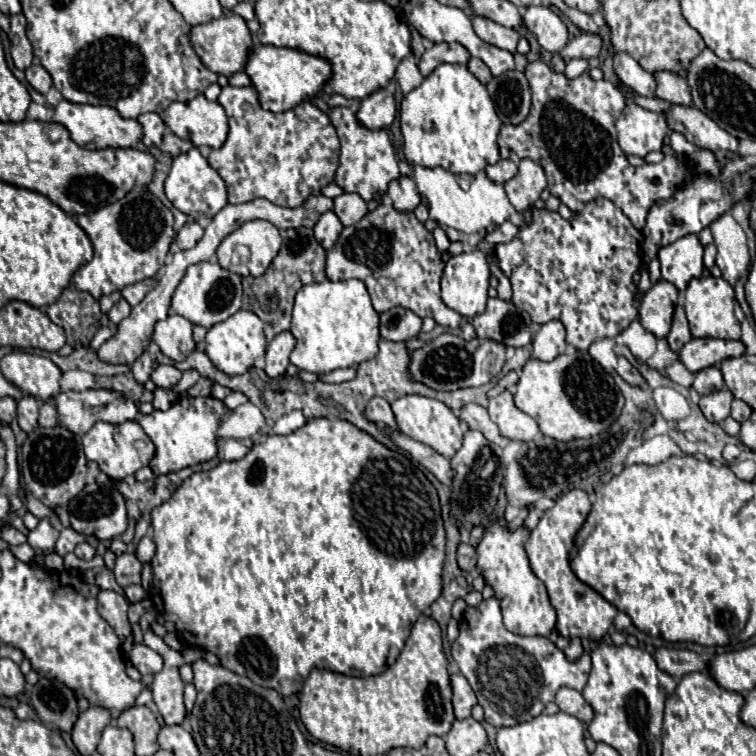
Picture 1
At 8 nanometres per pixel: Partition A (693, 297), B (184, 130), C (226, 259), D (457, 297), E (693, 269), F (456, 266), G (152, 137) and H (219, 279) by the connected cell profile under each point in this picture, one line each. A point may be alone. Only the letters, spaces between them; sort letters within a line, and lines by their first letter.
A
B
C
D F
E
G
H

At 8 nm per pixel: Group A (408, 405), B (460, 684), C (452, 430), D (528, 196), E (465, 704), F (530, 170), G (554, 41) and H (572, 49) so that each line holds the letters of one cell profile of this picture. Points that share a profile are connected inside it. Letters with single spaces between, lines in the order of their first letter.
A C
B E
D F
G
H

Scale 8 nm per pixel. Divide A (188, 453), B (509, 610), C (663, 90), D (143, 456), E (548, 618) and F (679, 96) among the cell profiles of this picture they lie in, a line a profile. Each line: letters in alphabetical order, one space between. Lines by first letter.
A
B E
C F
D

